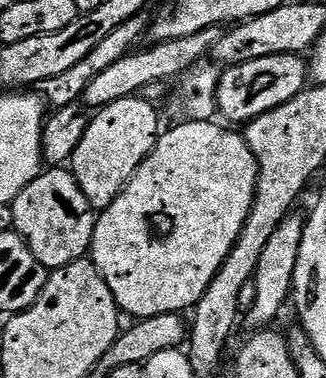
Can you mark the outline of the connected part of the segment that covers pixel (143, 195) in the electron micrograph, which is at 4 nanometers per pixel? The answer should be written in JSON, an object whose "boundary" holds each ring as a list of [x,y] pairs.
{"boundary":[[[212,120],[183,122],[174,124],[173,129],[166,128],[158,137],[157,145],[149,158],[137,168],[135,175],[125,184],[125,190],[109,204],[109,208],[100,210],[96,218],[91,246],[93,266],[103,275],[107,287],[111,287],[111,295],[117,300],[118,310],[129,312],[136,319],[192,310],[193,306],[199,303],[203,291],[207,291],[207,287],[215,279],[219,267],[223,267],[229,252],[235,247],[243,231],[243,223],[247,223],[247,215],[251,211],[257,190],[257,160],[240,132],[232,133],[231,130],[224,129],[229,128],[224,124],[215,124]]]}

